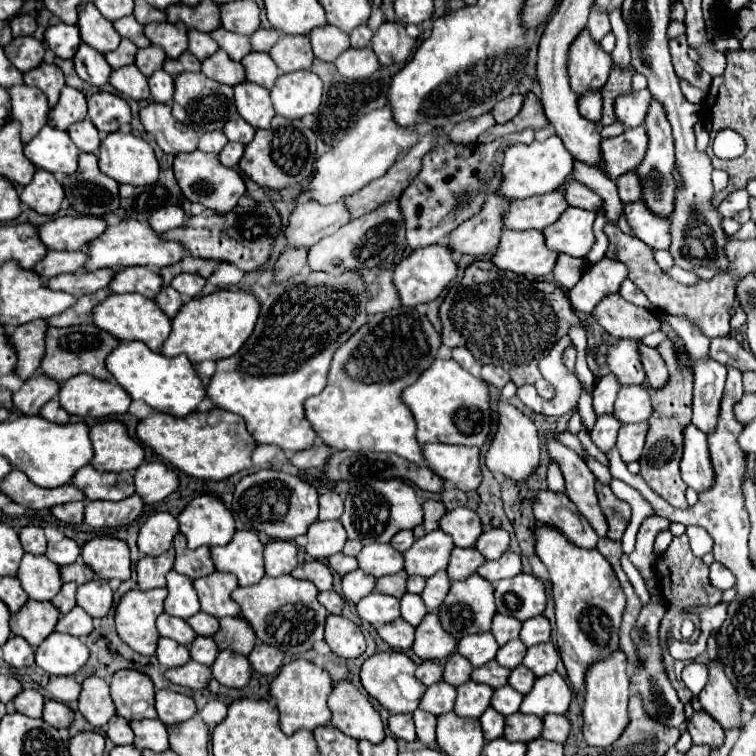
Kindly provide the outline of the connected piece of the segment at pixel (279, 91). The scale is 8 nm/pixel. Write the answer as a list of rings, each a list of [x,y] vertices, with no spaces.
[[[294,71],[284,73],[276,79],[272,87],[272,103],[278,115],[284,115],[286,119],[302,119],[308,113],[316,113],[322,99],[322,81],[312,71]]]

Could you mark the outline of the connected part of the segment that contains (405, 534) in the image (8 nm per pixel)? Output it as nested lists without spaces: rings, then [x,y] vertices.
[[[400,531],[400,533],[396,533],[396,535],[392,537],[392,541],[390,541],[390,545],[392,545],[394,549],[398,549],[400,553],[408,551],[408,549],[412,547],[412,543],[414,543],[412,531]]]

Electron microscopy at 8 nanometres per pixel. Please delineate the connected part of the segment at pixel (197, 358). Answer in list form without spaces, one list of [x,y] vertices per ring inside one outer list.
[[[218,289],[206,297],[194,297],[186,301],[172,319],[170,337],[164,341],[160,353],[166,357],[184,353],[192,363],[200,363],[204,359],[218,361],[234,355],[250,337],[258,319],[258,311],[258,299],[240,289]]]

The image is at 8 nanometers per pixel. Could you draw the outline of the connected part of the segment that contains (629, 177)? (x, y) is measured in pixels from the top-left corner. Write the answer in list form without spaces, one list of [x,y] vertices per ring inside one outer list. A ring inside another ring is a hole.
[[[636,171],[620,175],[616,179],[616,185],[618,185],[618,193],[620,193],[620,199],[624,205],[642,199],[642,183],[640,183],[640,177]]]

